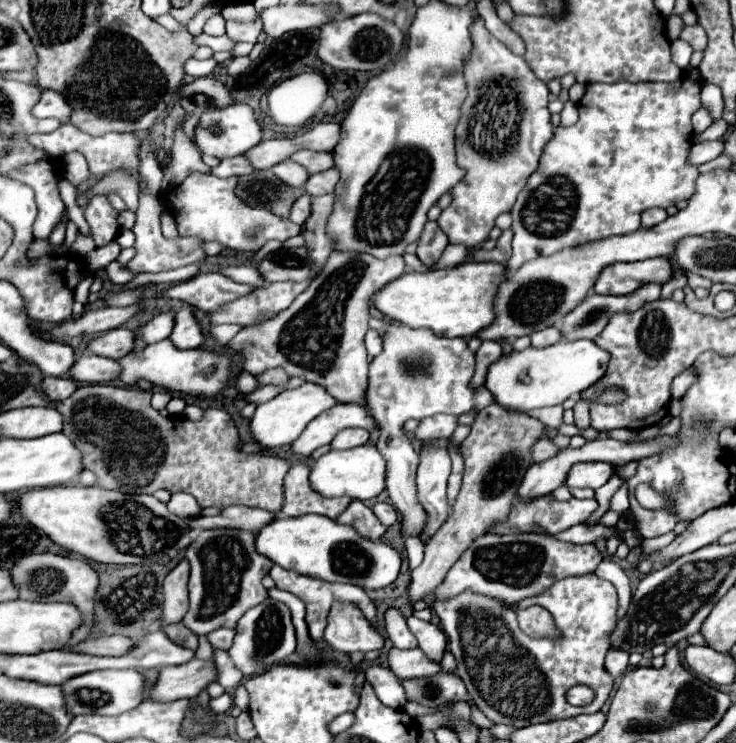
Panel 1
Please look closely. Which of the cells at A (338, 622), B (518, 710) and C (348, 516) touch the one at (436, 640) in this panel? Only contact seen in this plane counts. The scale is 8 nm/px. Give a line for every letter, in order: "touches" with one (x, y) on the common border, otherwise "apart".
A: apart
B: touches (445, 636)
C: apart

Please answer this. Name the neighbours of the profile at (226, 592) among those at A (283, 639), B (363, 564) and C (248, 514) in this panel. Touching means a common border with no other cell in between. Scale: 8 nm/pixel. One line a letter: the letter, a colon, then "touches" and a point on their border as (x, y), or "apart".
A: touches (248, 609)
B: touches (261, 552)
C: touches (228, 527)

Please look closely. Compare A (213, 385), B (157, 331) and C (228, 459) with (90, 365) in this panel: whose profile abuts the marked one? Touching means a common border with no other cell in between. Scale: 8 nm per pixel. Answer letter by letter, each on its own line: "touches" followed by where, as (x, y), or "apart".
A: touches (121, 369)
B: apart
C: touches (90, 382)

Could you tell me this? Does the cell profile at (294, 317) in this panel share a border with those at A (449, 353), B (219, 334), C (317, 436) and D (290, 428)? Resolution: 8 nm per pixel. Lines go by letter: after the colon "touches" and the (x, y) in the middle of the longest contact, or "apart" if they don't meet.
A: touches (366, 383)
B: touches (233, 337)
C: touches (351, 403)
D: touches (322, 387)

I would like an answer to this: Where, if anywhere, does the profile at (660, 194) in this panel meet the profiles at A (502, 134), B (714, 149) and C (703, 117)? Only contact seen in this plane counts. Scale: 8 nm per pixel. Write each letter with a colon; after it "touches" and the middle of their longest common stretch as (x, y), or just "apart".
A: touches (534, 171)
B: touches (688, 157)
C: touches (691, 120)

